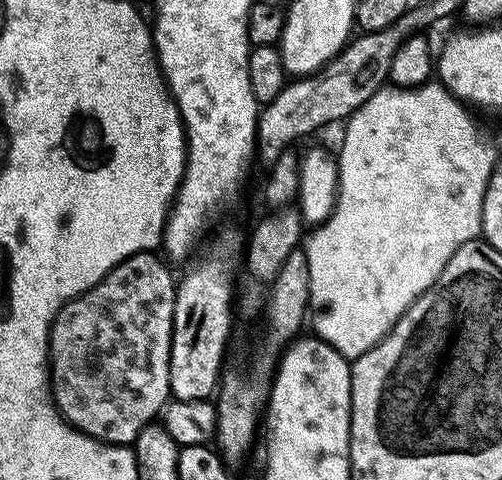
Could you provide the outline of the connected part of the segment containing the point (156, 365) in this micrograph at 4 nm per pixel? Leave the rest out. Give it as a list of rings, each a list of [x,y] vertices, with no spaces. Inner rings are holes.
[[[154,252],[133,254],[116,268],[108,271],[99,282],[80,297],[67,302],[66,307],[54,317],[50,325],[50,395],[62,417],[80,432],[92,436],[101,442],[110,442],[113,446],[130,446],[138,439],[138,433],[151,425],[161,415],[167,402],[171,401],[170,385],[168,384],[168,364],[172,348],[172,328],[174,327],[174,301],[176,300],[176,278],[170,275],[167,263]]]

